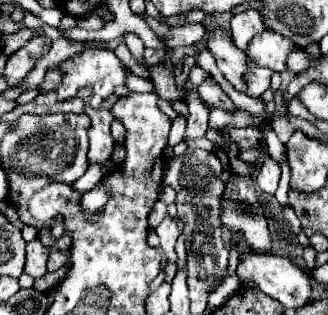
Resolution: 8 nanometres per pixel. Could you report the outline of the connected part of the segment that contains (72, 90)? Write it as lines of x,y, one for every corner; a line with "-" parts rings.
86,49
84,53
78,53
66,61
60,63
60,71
64,71
64,79
60,81
60,87
56,87
56,95
60,101
68,101
72,97
82,99
86,105
92,107
100,107
100,103
112,95
114,87
124,85
126,81
126,67
118,61
118,57
108,49
108,51
100,51
100,49

